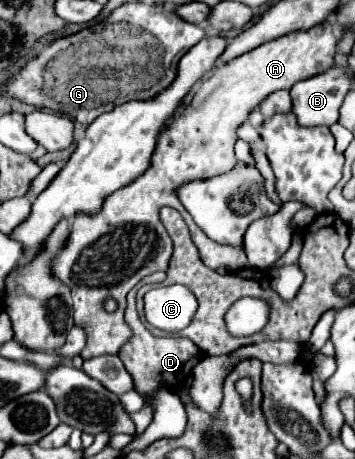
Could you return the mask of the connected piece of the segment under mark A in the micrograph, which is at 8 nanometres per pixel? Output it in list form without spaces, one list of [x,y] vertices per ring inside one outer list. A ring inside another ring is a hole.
[[[320,22],[310,30],[290,32],[230,60],[224,66],[218,66],[208,80],[200,82],[192,104],[182,114],[178,114],[158,138],[158,146],[146,172],[106,196],[102,208],[96,214],[78,212],[72,218],[66,248],[54,260],[54,274],[72,290],[72,318],[76,326],[84,328],[86,332],[86,346],[80,352],[84,360],[100,354],[118,354],[120,346],[130,338],[130,330],[128,326],[124,326],[126,294],[144,276],[166,270],[172,254],[172,240],[158,218],[162,206],[172,206],[182,212],[182,218],[188,224],[192,240],[206,266],[218,268],[222,264],[232,270],[249,267],[242,247],[212,242],[192,222],[192,216],[176,198],[176,184],[196,178],[210,178],[224,170],[230,170],[238,162],[234,156],[234,142],[238,138],[236,128],[254,108],[260,106],[262,98],[266,98],[268,94],[276,90],[290,90],[294,82],[332,68],[336,42],[338,40],[332,32],[332,26],[328,22]],[[108,298],[116,300],[118,304],[114,312],[104,310],[104,302]]]

